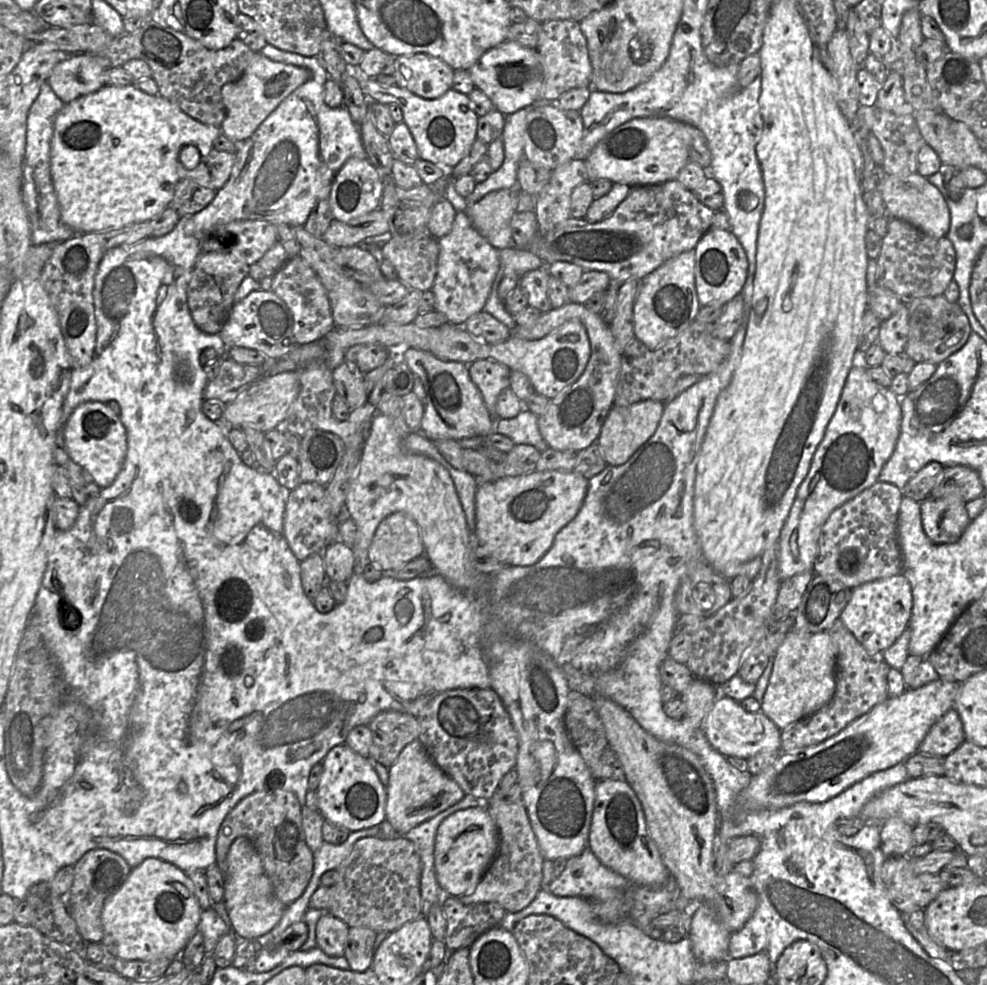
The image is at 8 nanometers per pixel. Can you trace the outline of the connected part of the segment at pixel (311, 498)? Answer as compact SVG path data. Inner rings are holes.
M301 482L295 489L289 491L283 527L285 538L300 562L311 554L322 553L338 539L338 520L333 519L325 495L325 486L315 482Z

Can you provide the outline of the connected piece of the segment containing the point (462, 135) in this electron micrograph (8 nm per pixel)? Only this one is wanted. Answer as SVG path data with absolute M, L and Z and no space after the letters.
M350 67L363 93L370 101L397 104L416 143L419 158L446 169L452 169L469 153L477 138L478 115L471 110L469 97L454 89L435 99L425 99L397 85L382 86L375 78L363 74L359 67Z

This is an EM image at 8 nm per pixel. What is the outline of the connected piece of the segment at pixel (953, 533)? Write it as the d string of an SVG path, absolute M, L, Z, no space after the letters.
M961 496L926 497L920 502L922 526L927 537L936 544L959 540L970 523L966 503Z

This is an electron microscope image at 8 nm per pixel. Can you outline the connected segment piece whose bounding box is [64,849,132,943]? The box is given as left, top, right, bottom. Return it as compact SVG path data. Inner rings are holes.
M107 849L86 852L73 867L73 883L64 897L68 903L70 916L85 942L100 943L104 933L101 920L104 903L121 887L132 869L122 856Z

